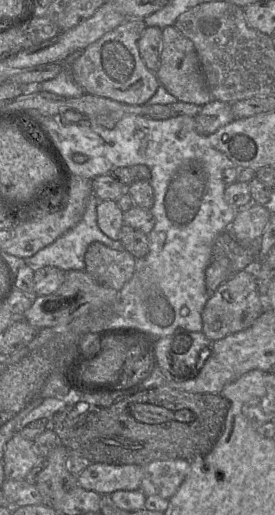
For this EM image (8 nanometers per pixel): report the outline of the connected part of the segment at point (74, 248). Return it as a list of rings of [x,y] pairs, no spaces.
[[[92,194],[88,200],[80,222],[47,247],[25,259],[25,264],[33,271],[45,266],[53,266],[64,271],[85,270],[84,256],[88,245],[101,242],[114,250],[124,250],[121,241],[113,241],[105,235],[97,223],[99,199]]]

